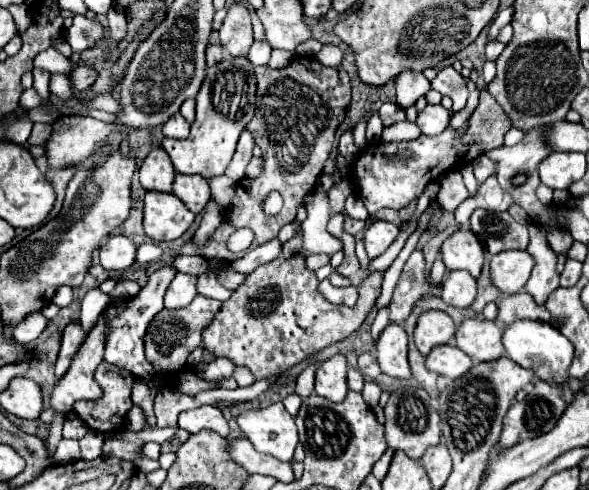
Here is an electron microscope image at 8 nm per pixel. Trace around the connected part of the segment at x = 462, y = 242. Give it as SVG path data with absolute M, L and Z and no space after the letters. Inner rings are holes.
M458 229L452 233L444 243L442 243L442 261L446 269L464 269L472 277L480 275L482 263L484 263L484 249L480 239L468 231L468 229Z

